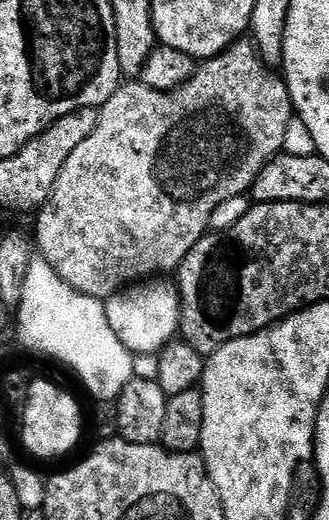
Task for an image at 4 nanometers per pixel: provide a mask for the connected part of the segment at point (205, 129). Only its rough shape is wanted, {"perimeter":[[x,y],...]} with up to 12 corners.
{"perimeter":[[251,41],[121,85],[39,211],[107,300],[179,271],[284,150]]}

